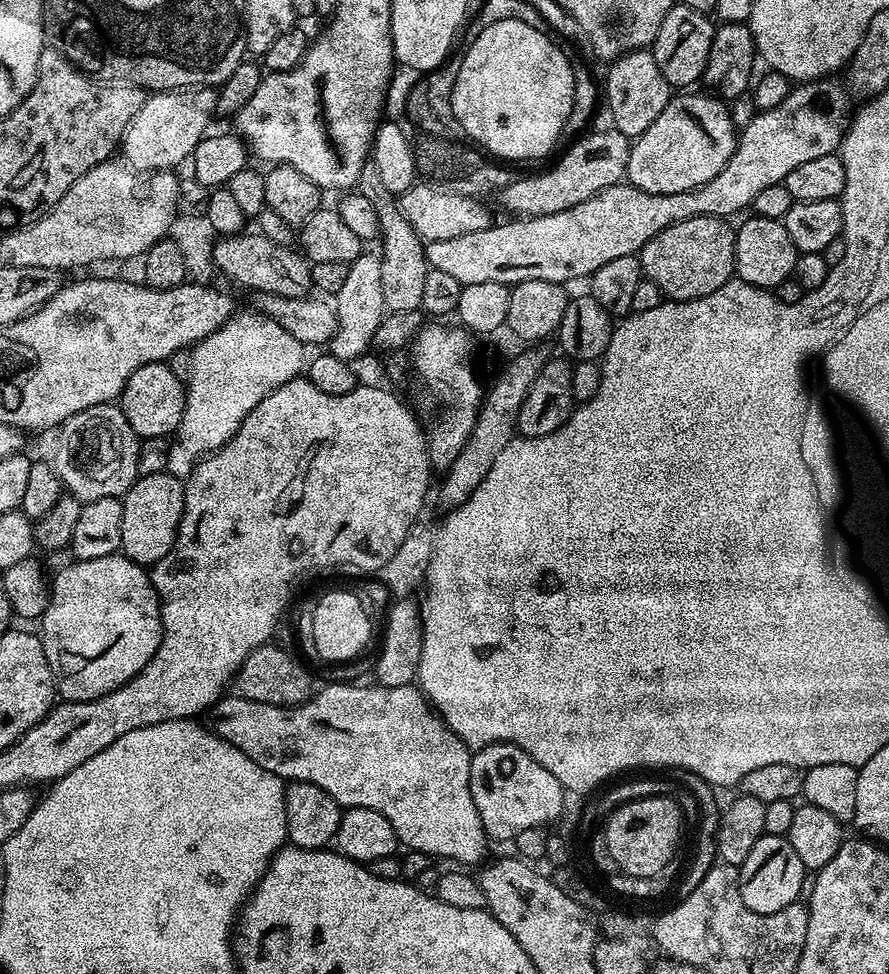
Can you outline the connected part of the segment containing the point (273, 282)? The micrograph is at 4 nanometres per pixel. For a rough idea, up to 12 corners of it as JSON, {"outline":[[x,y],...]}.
{"outline":[[259,232],[221,237],[213,265],[242,286],[296,298],[309,261]]}

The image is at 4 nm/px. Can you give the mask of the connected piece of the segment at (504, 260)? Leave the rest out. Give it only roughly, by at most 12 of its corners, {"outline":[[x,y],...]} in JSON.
{"outline":[[836,78],[757,111],[693,192],[621,182],[558,214],[427,241],[474,282],[591,278],[654,234],[732,218],[848,131]]}

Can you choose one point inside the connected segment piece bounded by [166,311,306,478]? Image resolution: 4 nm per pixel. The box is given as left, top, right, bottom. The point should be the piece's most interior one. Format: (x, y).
(250, 356)

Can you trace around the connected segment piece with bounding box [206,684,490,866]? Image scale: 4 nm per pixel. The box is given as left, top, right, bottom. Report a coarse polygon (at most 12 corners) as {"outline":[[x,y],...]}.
{"outline":[[419,687],[228,694],[211,731],[479,865],[473,753]]}

